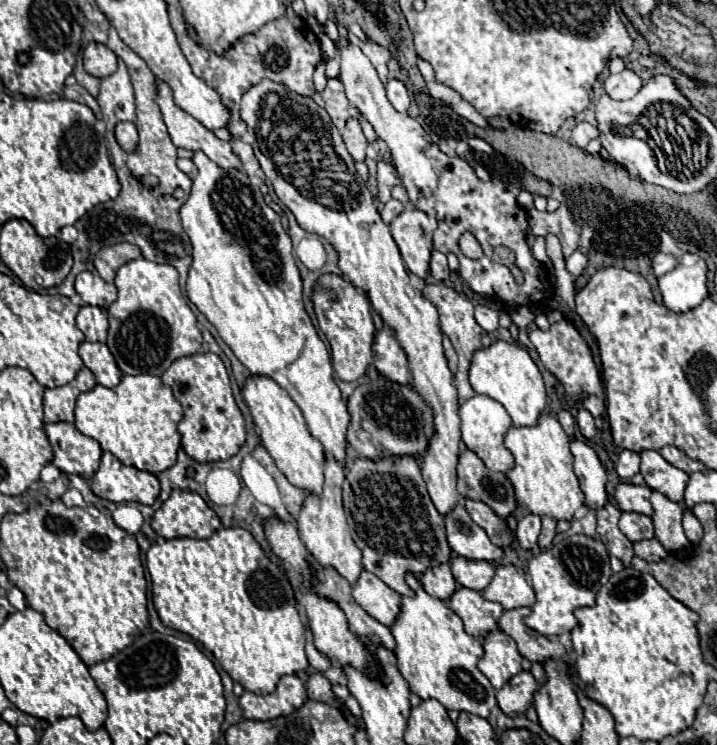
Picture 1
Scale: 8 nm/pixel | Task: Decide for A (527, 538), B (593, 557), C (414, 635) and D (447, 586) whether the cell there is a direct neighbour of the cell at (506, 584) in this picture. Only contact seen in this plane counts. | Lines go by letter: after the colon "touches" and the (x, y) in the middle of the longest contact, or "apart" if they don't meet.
A: apart
B: touches (532, 588)
C: apart
D: apart

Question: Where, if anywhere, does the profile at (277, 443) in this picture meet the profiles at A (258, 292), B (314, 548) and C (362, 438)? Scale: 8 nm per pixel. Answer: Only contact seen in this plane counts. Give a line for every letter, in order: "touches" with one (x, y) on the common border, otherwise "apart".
A: touches (296, 405)
B: touches (323, 480)
C: apart

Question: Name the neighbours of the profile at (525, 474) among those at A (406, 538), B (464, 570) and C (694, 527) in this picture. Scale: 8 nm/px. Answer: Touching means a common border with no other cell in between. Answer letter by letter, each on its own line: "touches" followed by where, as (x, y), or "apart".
A: apart
B: apart
C: apart

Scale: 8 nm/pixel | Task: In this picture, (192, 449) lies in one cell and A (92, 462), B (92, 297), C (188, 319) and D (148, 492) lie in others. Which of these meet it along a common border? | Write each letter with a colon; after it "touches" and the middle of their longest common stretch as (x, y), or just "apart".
A: apart
B: apart
C: touches (177, 359)
D: apart

